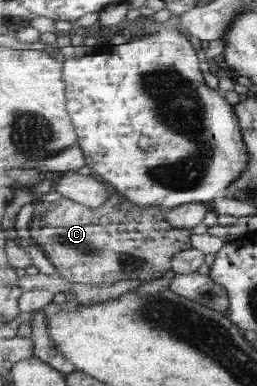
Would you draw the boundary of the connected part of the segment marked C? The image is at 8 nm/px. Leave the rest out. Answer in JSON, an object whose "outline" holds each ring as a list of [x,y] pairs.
{"outline":[[[114,191],[110,200],[98,209],[91,209],[68,198],[60,198],[45,204],[47,210],[40,217],[24,219],[30,239],[41,247],[46,258],[54,264],[59,275],[70,283],[86,285],[114,285],[122,279],[138,279],[142,282],[162,279],[172,270],[176,253],[193,246],[193,233],[188,229],[174,228],[164,219],[162,207],[136,207],[132,201]]]}

